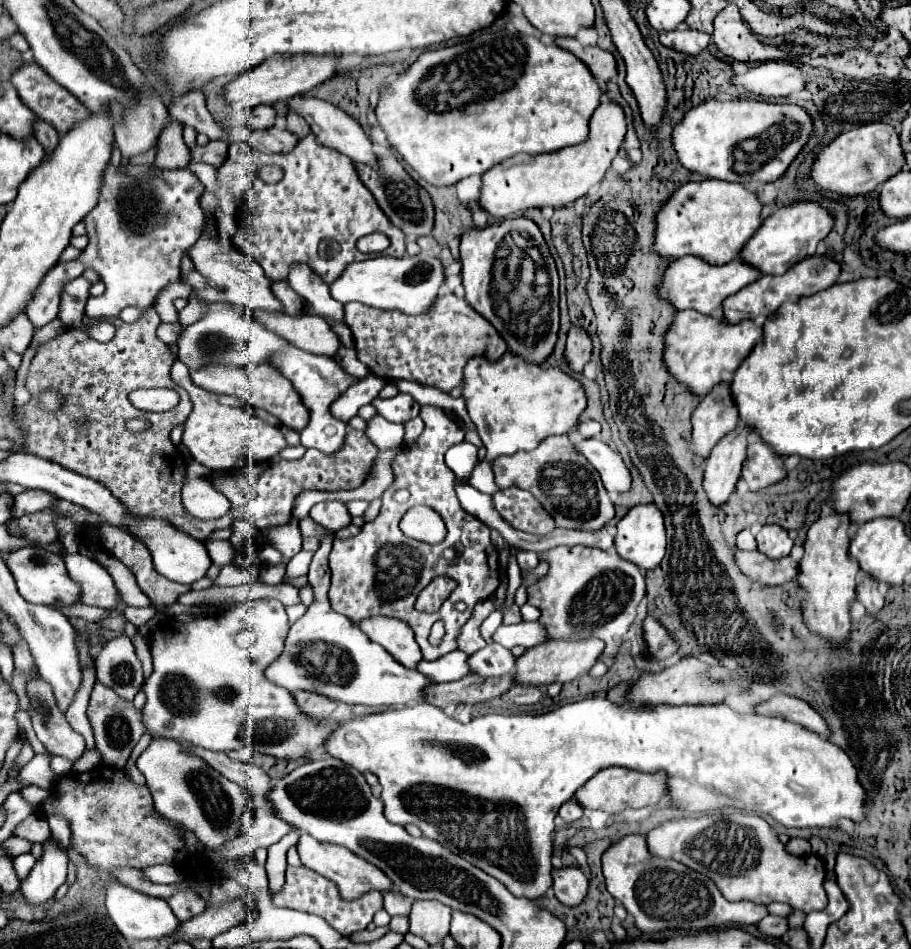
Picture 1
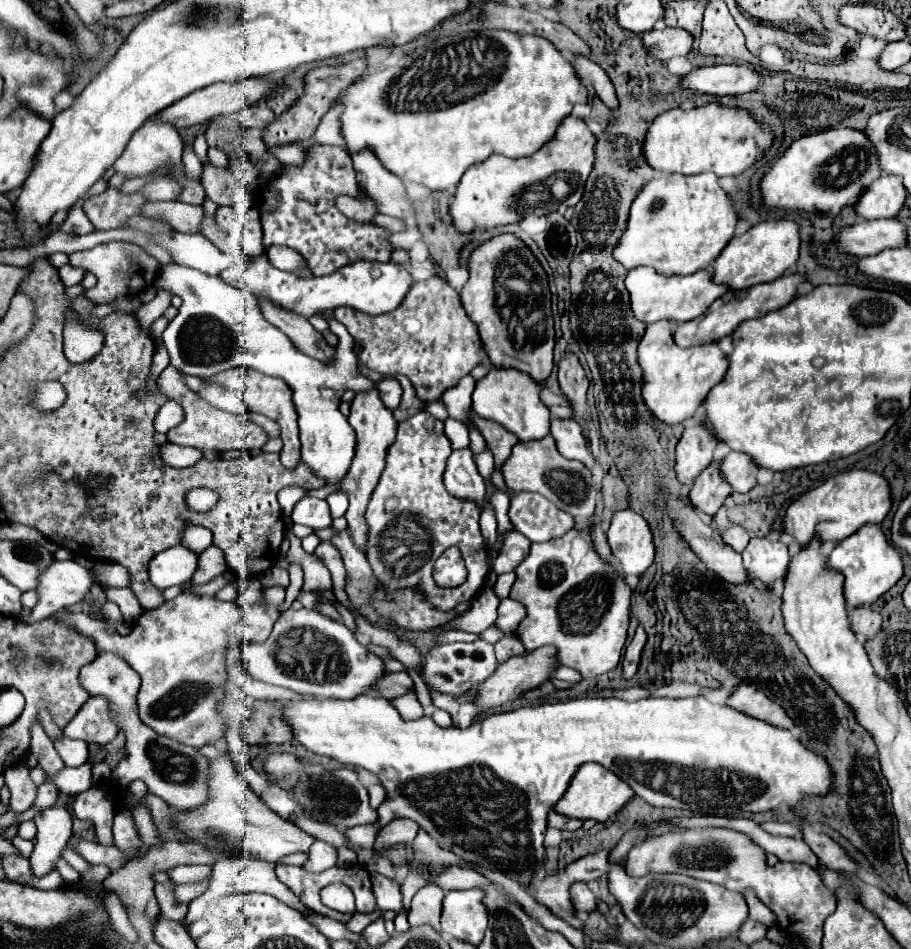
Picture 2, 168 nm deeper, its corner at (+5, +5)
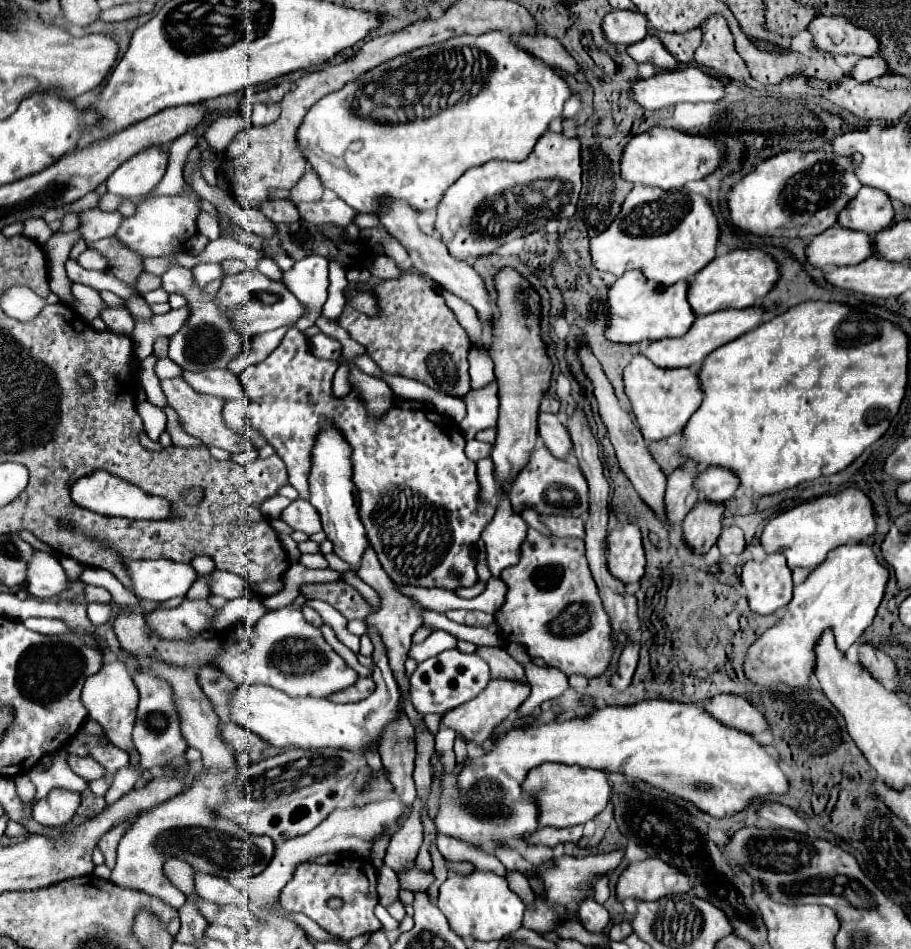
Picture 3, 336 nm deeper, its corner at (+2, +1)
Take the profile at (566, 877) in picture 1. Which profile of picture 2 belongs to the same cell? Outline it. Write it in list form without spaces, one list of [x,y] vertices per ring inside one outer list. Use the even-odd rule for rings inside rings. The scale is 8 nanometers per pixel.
[[[574,882],[570,886],[570,900],[574,910],[592,910],[596,906],[596,896],[586,886],[586,882]]]

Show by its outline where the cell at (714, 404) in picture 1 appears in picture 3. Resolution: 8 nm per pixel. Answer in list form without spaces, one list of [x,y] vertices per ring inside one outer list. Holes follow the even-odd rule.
[[[687,460],[683,468],[675,470],[667,480],[667,492],[665,492],[665,514],[669,524],[683,522],[685,514],[697,504],[697,492],[693,490],[693,482],[697,478],[697,472],[701,466],[693,464],[693,460]]]

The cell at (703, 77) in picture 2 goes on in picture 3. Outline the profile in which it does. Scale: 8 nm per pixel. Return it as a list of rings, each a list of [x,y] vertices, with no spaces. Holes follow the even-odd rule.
[[[687,66],[687,68],[675,68],[675,70],[669,70],[669,72],[657,72],[655,76],[651,78],[641,78],[637,82],[633,82],[631,86],[631,100],[635,104],[639,104],[641,108],[645,110],[661,110],[661,108],[667,108],[667,106],[675,106],[679,102],[717,102],[719,98],[725,96],[723,92],[723,82],[701,72],[699,68],[693,68],[693,66]]]

